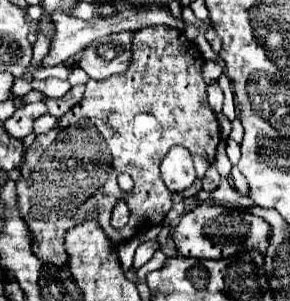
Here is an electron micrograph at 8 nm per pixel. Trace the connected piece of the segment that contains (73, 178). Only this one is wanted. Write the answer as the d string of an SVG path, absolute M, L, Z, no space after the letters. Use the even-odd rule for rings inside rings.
M149 27L135 31L133 61L127 73L117 75L115 79L90 79L85 87L83 101L69 113L65 113L55 129L35 137L33 145L23 157L21 177L17 181L17 209L21 211L25 223L29 223L29 229L33 231L33 255L55 267L65 267L69 265L69 255L63 243L65 231L69 227L75 227L85 219L97 219L109 241L113 245L119 245L123 241L129 241L131 237L137 237L137 233L141 231L161 225L163 217L169 213L173 203L183 201L179 197L197 195L201 191L201 179L215 161L217 145L221 141L219 121L207 103L207 85L201 77L203 63L203 55L199 61L199 49L189 39L185 41L183 31L169 27ZM175 145L181 145L191 153L197 173L193 185L179 193L171 193L165 187L159 171L163 157ZM121 173L129 173L135 181L135 191L129 195L123 193L117 185L117 175ZM119 199L123 199L129 207L129 223L125 229L113 229L109 225L111 211Z

